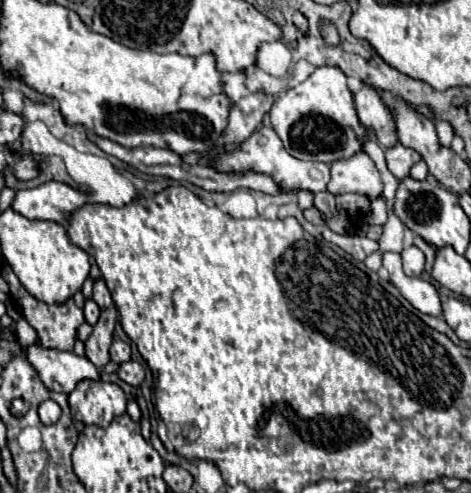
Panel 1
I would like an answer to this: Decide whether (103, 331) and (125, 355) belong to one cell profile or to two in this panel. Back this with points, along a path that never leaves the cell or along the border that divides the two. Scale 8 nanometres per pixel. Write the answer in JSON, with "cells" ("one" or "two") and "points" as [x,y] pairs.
{"cells":"two","points":[[110,360],[109,349],[114,337]]}

